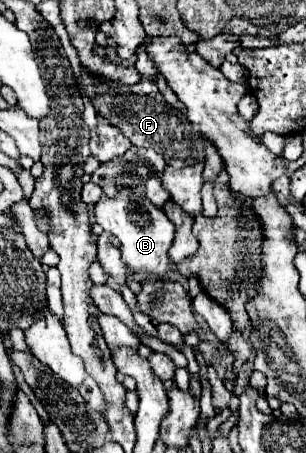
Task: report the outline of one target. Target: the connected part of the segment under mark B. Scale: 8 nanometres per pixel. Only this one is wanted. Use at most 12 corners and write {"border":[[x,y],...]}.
{"border":[[118,183],[94,205],[136,275],[166,277],[174,223]]}

